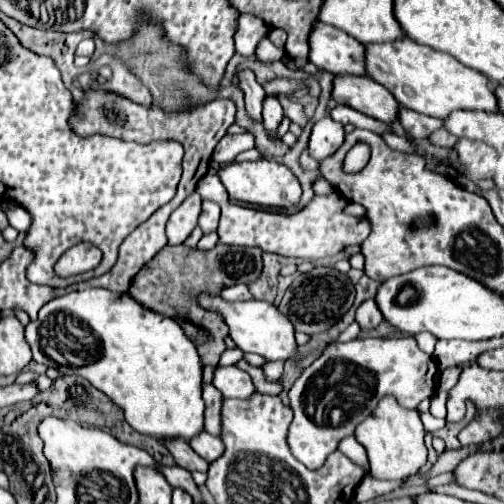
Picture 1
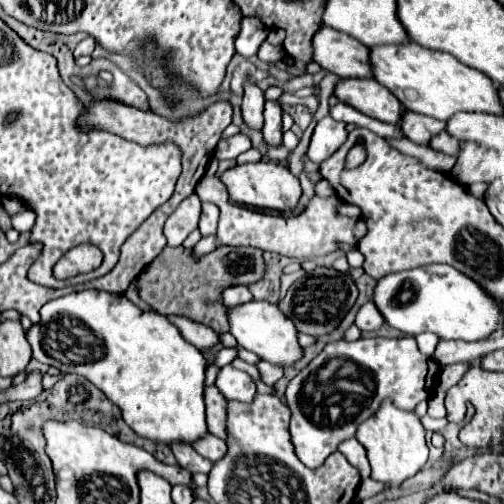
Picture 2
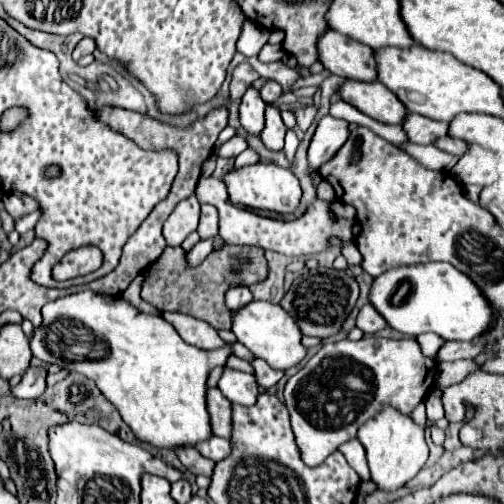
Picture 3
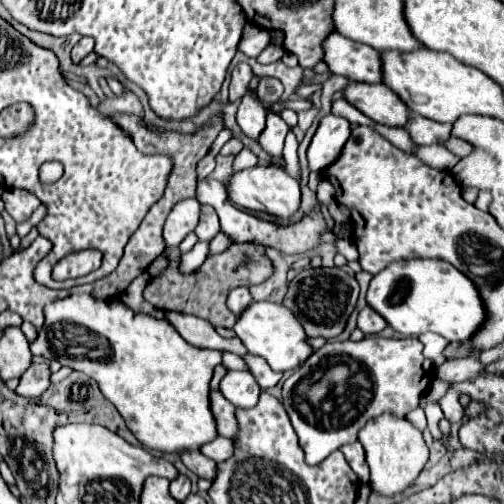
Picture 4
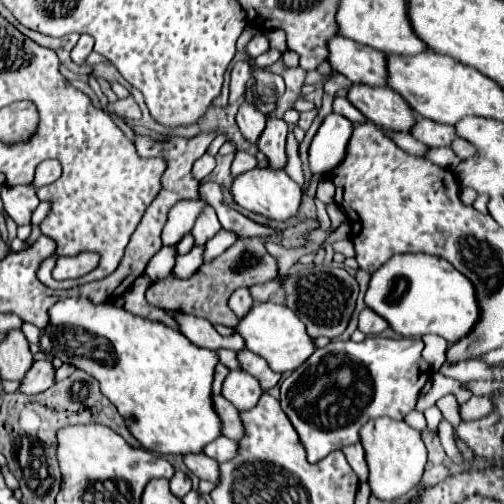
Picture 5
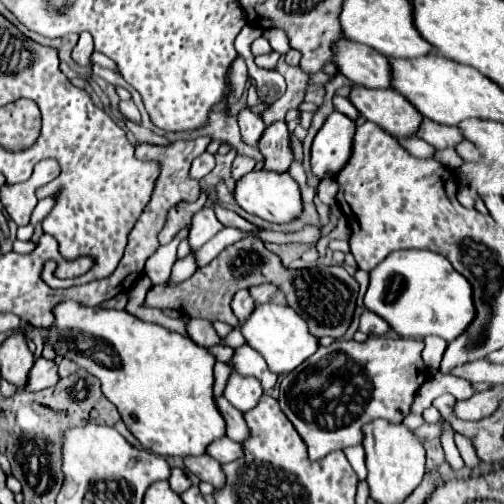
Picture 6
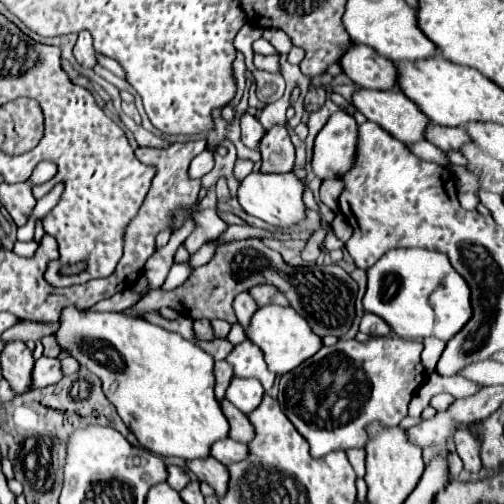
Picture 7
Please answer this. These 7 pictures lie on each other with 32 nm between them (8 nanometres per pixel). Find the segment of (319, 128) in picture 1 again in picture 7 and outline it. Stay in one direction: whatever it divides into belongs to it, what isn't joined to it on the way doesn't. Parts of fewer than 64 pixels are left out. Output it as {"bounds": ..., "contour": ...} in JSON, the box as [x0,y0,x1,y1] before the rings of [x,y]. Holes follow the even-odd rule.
{"bounds":[312,112,356,180],"contour":[[[334,112],[324,128],[318,132],[314,140],[314,156],[312,156],[312,170],[320,180],[338,178],[340,172],[352,168],[352,156],[356,154],[356,120],[346,112]]]}

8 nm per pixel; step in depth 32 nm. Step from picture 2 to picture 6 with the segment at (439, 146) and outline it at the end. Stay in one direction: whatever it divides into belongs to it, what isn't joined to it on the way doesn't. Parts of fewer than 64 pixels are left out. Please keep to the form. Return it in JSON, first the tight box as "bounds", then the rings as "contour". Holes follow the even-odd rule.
{"bounds":[456,140,484,160],"contour":[[[468,140],[458,142],[458,144],[456,144],[456,152],[458,152],[458,156],[460,156],[462,160],[484,160],[484,158],[480,156],[478,148],[476,148],[472,142],[468,142]]]}

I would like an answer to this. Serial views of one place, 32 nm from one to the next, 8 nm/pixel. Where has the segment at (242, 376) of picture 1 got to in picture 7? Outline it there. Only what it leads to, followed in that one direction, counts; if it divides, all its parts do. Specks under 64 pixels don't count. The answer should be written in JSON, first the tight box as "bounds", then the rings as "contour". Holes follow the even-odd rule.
{"bounds":[226,376,264,412],"contour":[[[232,376],[232,382],[226,390],[226,400],[230,400],[240,412],[252,412],[264,396],[264,388],[256,378],[238,378]]]}

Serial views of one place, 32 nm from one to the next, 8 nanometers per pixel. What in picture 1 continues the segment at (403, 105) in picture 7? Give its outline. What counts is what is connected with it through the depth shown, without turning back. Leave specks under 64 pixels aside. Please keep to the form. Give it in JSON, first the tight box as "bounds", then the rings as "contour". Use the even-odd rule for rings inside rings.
{"bounds":[332,74,400,122],"contour":[[[336,74],[332,84],[332,98],[336,100],[336,104],[350,106],[382,122],[396,120],[400,106],[396,104],[396,100],[392,100],[392,94],[382,84],[376,84],[372,78]]]}

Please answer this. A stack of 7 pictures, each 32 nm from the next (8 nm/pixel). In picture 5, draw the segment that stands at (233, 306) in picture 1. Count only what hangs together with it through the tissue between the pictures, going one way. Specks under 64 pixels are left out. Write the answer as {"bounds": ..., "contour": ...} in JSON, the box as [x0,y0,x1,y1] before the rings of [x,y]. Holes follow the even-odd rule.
{"bounds":[234,302,316,374],"contour":[[[272,302],[254,304],[234,330],[244,338],[244,344],[250,352],[262,356],[268,362],[268,366],[280,374],[298,368],[316,350],[314,340],[308,336],[302,320],[296,314],[292,314],[288,306],[282,304],[272,304]]]}

